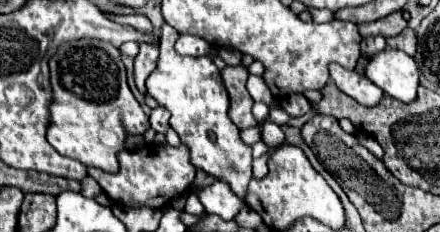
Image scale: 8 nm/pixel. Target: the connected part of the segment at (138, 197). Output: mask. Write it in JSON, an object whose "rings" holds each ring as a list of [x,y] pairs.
{"rings":[[[146,144],[138,150],[120,150],[118,152],[118,172],[110,174],[98,168],[88,168],[88,176],[92,176],[100,188],[122,206],[148,206],[148,208],[164,208],[172,202],[174,196],[184,194],[188,186],[192,184],[196,170],[190,166],[190,154],[186,146],[180,148],[172,146],[158,146],[158,144]]]}

